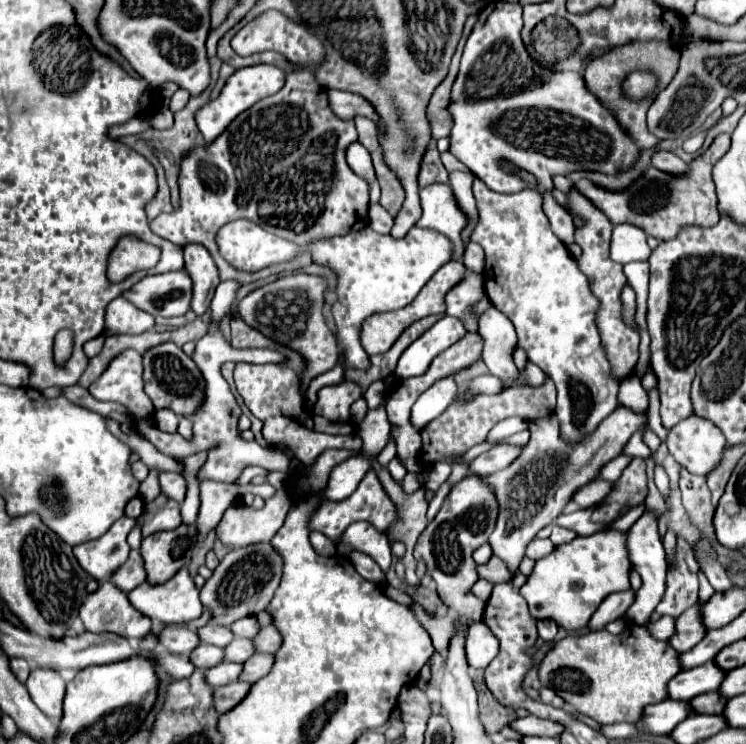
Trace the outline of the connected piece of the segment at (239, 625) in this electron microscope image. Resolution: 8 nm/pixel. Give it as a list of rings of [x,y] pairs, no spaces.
[[[244,617],[244,619],[236,621],[236,623],[232,623],[230,629],[232,629],[234,637],[248,637],[248,639],[252,639],[258,633],[258,623],[256,623],[254,617]]]

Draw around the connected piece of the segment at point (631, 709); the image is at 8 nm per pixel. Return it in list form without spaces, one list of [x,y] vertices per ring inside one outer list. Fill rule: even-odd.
[[[634,625],[620,635],[606,631],[566,635],[544,655],[538,679],[542,687],[556,691],[576,711],[598,723],[638,723],[646,705],[666,699],[666,685],[678,671],[678,653],[668,643],[656,641],[646,627]]]

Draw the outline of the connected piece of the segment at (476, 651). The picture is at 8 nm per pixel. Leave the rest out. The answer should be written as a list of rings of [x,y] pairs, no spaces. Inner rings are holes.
[[[484,621],[470,625],[466,635],[466,657],[470,667],[486,667],[498,655],[498,641]]]

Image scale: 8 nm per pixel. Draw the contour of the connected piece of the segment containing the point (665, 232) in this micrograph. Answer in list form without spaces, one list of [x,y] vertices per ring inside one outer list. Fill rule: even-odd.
[[[718,135],[712,145],[696,157],[690,165],[688,173],[682,175],[670,175],[664,173],[656,167],[648,167],[640,179],[636,179],[630,187],[624,191],[610,191],[604,189],[588,179],[580,179],[576,183],[578,191],[584,193],[598,209],[602,209],[608,219],[618,225],[618,223],[630,223],[640,227],[646,235],[652,235],[660,241],[672,239],[678,235],[680,227],[684,225],[700,225],[700,227],[712,227],[718,223],[720,215],[716,209],[716,191],[714,191],[714,181],[712,181],[712,167],[716,161],[720,161],[730,147],[730,137],[728,135]]]

